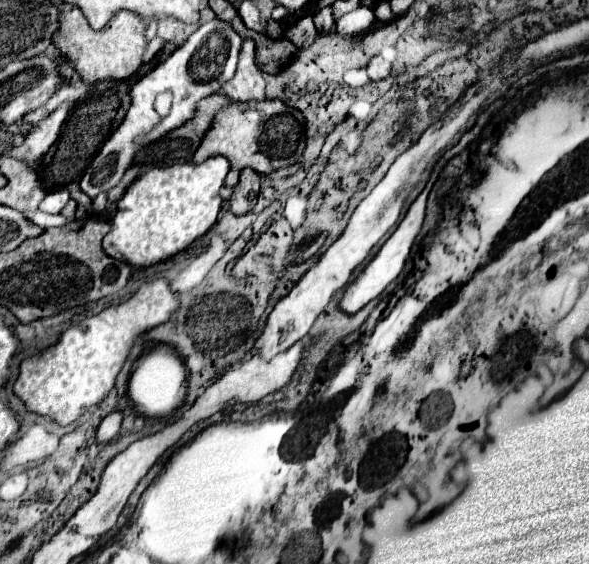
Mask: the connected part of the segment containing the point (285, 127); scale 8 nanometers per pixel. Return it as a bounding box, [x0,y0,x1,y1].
[193,99,305,187]

